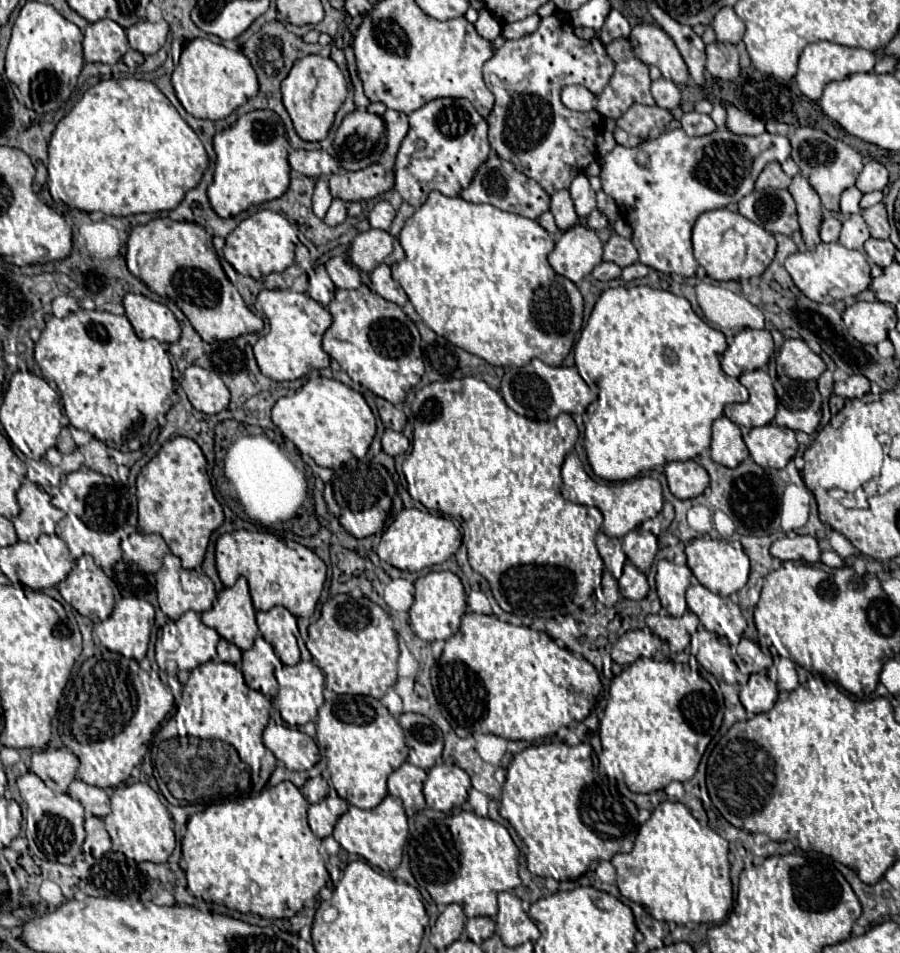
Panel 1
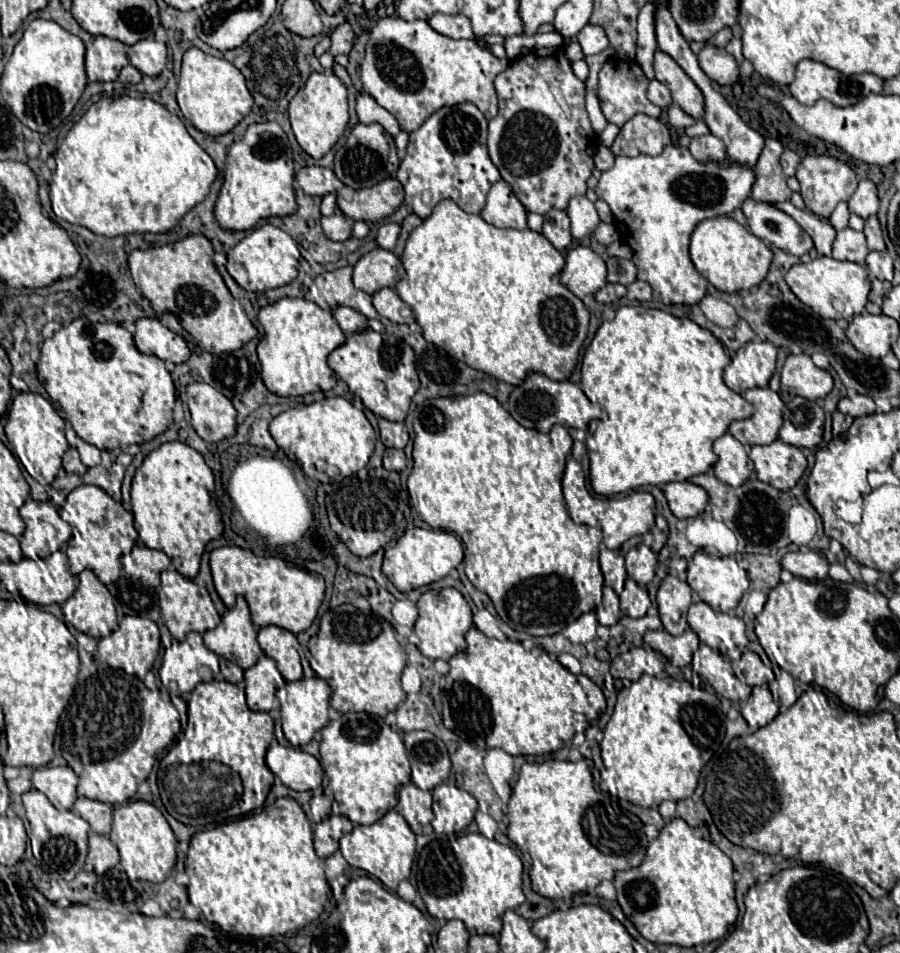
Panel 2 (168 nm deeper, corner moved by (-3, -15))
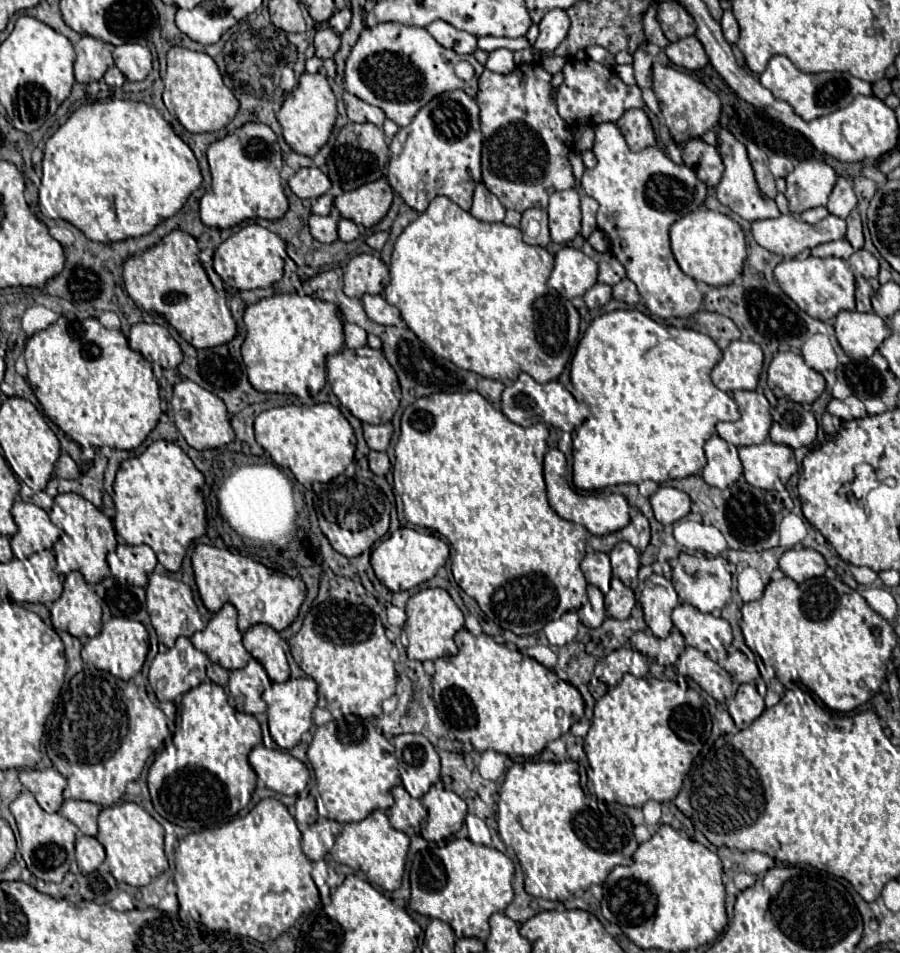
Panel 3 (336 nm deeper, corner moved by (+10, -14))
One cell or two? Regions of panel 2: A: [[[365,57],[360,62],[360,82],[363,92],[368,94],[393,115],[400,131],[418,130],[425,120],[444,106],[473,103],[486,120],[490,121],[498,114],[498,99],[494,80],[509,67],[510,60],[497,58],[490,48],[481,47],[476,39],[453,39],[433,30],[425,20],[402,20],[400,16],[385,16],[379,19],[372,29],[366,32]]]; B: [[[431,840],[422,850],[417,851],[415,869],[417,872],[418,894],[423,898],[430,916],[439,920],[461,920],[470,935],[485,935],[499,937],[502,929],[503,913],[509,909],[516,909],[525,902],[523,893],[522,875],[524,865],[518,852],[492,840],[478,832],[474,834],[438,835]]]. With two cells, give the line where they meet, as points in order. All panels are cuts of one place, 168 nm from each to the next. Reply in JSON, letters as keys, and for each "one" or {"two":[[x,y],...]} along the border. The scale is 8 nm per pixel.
{"A":"one","B":"one"}

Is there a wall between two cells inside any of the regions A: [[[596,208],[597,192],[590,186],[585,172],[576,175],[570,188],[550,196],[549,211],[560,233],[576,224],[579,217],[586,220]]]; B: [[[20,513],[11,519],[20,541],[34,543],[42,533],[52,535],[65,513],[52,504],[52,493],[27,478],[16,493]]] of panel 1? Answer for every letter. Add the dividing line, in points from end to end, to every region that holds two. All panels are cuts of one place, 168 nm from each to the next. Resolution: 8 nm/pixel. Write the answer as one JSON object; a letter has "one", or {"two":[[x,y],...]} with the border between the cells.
{"A":{"two":[[567,189],[573,203],[578,217]]},"B":"one"}

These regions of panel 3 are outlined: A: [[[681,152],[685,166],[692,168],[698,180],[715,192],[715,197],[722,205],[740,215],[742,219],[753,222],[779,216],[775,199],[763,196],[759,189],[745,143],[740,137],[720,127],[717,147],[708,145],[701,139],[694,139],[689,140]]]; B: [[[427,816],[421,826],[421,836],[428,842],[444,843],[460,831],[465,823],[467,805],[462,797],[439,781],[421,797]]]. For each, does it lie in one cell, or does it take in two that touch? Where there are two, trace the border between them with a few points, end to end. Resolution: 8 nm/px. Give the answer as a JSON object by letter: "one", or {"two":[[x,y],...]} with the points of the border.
{"A":{"two":[[717,147],[724,170],[716,186],[711,190]]},"B":"one"}

